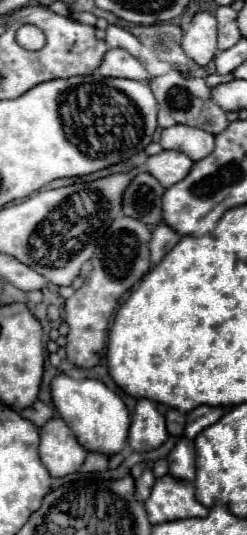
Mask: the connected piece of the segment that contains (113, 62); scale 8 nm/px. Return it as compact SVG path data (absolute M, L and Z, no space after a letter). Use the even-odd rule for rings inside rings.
M110 49L98 69L102 77L126 77L136 81L150 81L150 73L124 49Z

